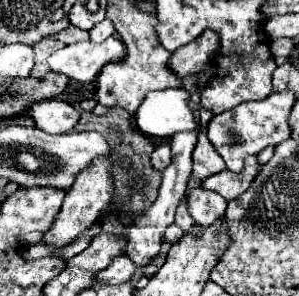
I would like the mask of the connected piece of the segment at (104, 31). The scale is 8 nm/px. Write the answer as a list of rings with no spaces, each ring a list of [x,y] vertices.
[[[104,18],[100,24],[96,24],[92,30],[90,30],[90,40],[94,40],[94,42],[104,42],[106,38],[110,38],[114,34],[114,24],[108,20],[108,18]]]

